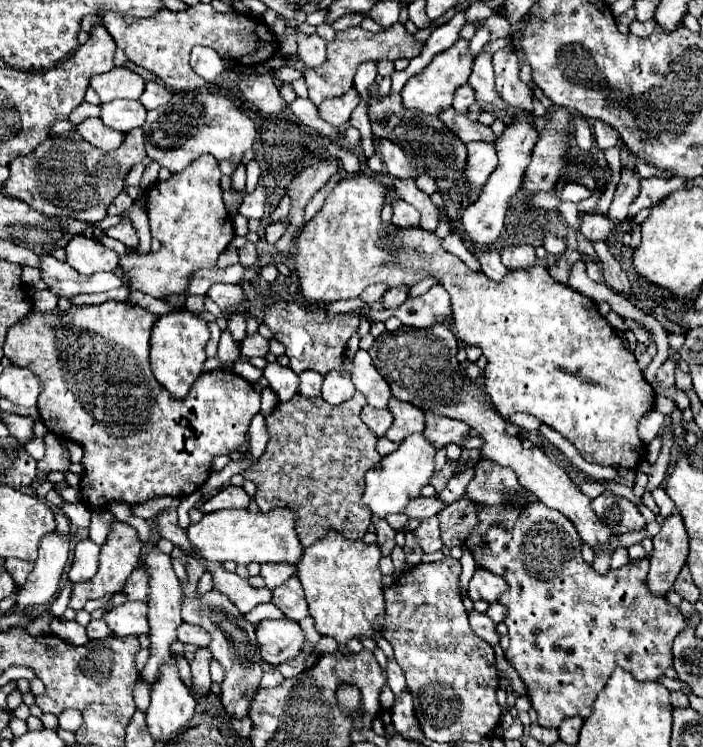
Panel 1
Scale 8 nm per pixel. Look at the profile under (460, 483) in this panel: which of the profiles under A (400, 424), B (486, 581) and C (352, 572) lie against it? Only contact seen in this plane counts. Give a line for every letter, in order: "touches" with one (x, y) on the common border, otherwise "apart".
A: apart
B: apart
C: apart

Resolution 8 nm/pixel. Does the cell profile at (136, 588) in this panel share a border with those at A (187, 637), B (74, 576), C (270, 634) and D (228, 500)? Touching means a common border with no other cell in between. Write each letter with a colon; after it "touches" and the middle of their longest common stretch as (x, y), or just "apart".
A: apart
B: apart
C: apart
D: apart

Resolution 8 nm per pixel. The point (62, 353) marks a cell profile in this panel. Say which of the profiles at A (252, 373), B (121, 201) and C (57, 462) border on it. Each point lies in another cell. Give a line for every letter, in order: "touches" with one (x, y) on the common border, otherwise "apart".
A: touches (244, 379)
B: apart
C: touches (55, 433)

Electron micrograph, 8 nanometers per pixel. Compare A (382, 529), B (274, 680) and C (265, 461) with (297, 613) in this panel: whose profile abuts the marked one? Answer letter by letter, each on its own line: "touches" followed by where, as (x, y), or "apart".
A: apart
B: apart
C: apart

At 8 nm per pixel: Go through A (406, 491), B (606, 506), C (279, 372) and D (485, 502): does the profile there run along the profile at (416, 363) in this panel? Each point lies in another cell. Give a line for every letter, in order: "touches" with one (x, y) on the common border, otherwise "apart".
A: apart
B: touches (601, 520)
C: apart
D: touches (513, 471)

